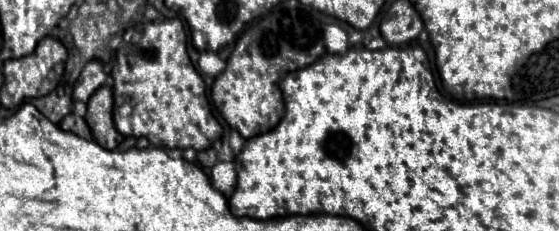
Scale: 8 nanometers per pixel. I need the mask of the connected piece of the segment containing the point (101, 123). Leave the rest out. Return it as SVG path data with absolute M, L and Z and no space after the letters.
M108 86L98 88L90 100L88 100L88 112L86 112L86 122L92 130L94 140L108 148L116 150L118 144L122 142L122 136L114 128L112 122L112 90Z

